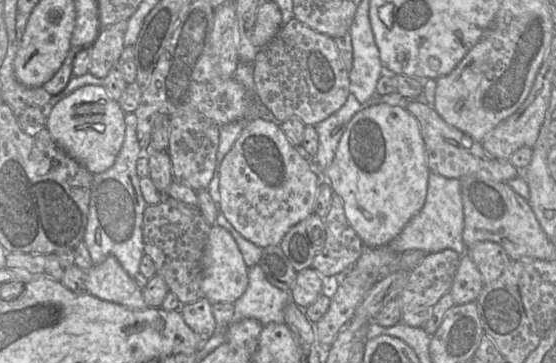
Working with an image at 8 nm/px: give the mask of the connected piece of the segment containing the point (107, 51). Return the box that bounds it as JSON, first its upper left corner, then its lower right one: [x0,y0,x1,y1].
[89,20,127,78]

